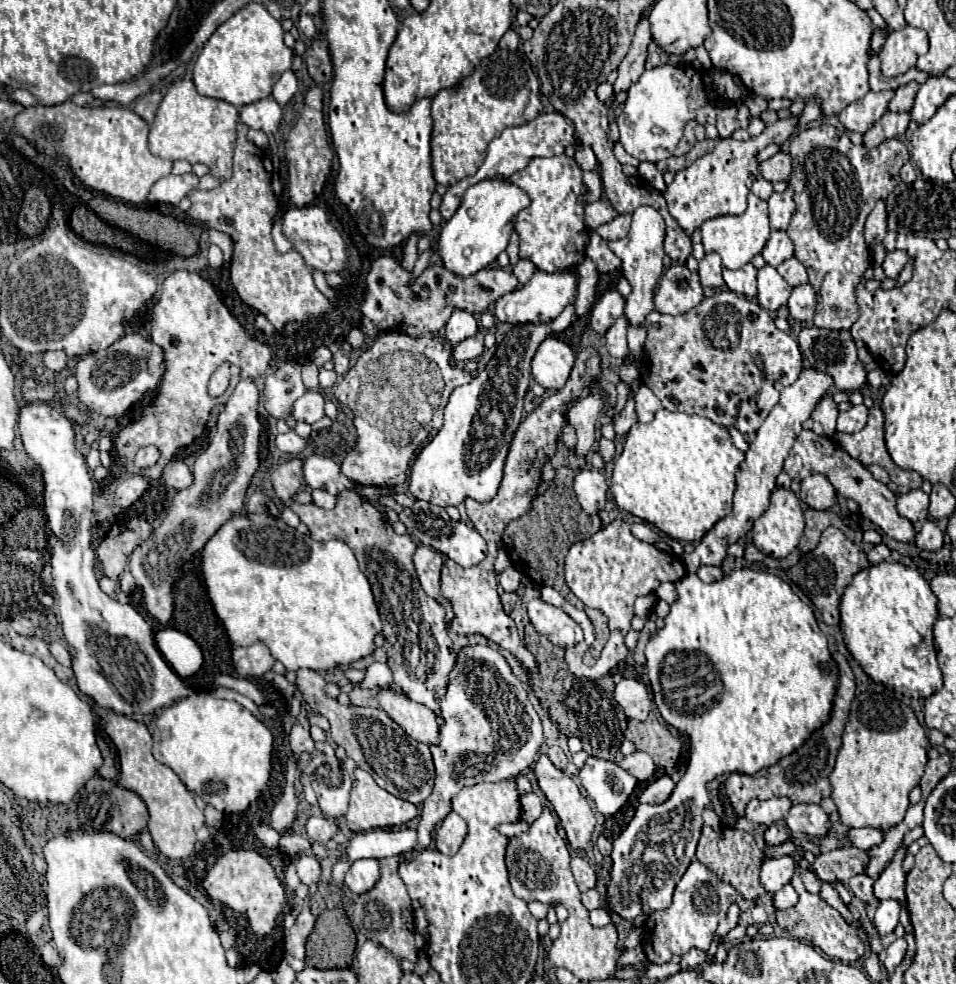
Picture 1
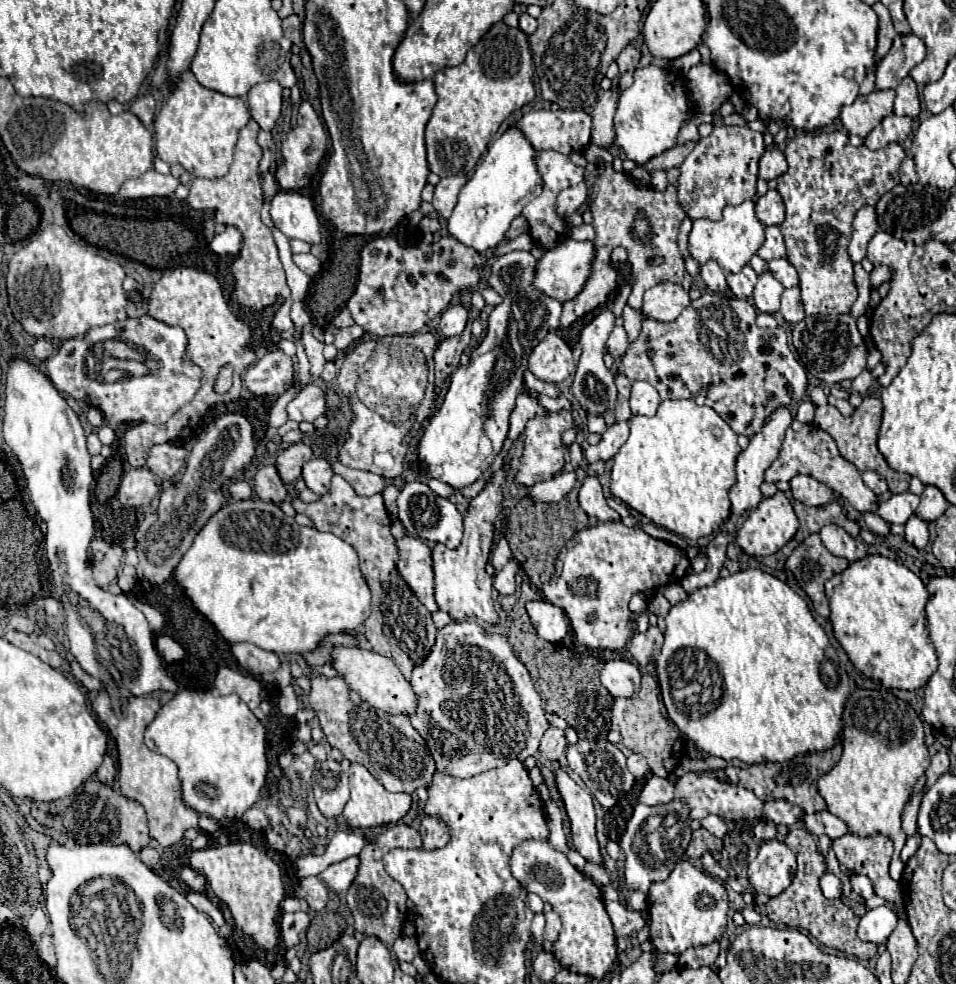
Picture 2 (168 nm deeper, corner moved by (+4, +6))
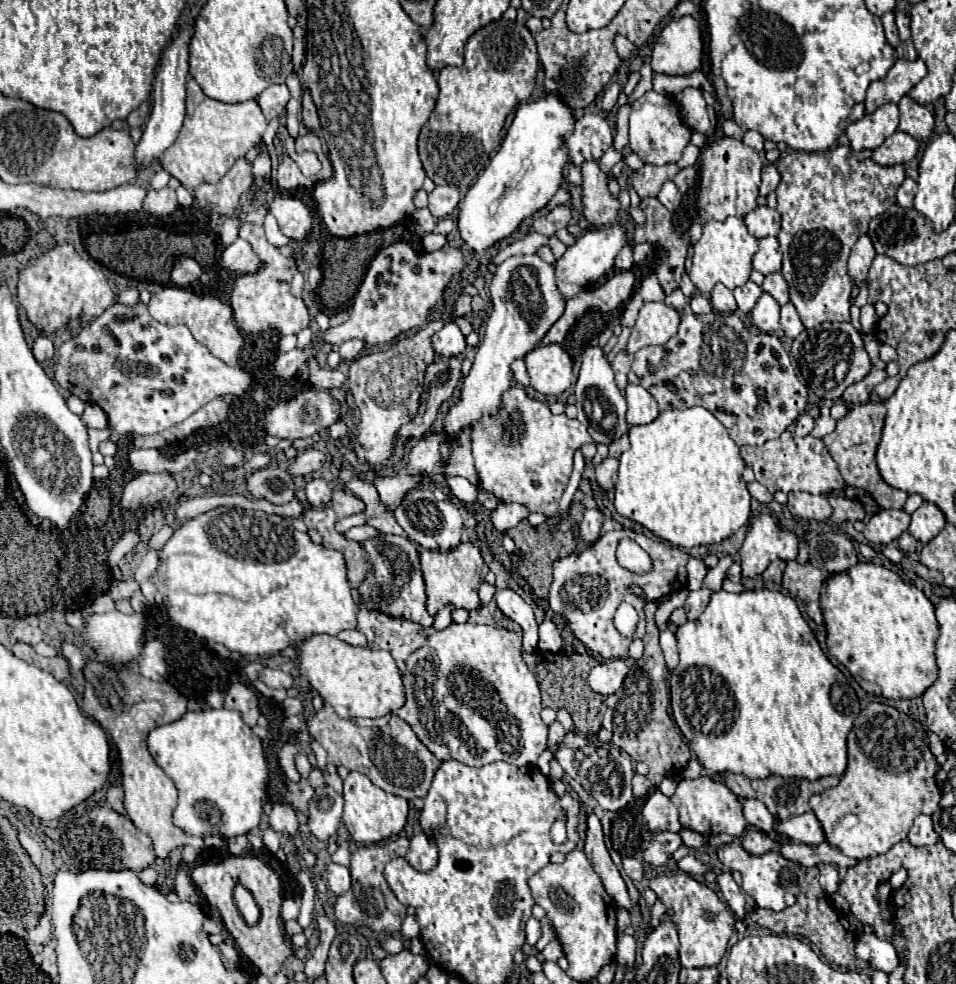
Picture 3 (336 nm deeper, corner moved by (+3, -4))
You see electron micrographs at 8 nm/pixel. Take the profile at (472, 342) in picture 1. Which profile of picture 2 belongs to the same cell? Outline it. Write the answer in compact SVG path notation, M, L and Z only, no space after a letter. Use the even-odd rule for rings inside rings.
M471 319L468 320L467 325L462 334L452 336L452 338L444 338L434 354L434 362L436 362L436 390L442 388L444 380L456 370L456 366L460 364L460 356L462 352L470 346L471 333Z

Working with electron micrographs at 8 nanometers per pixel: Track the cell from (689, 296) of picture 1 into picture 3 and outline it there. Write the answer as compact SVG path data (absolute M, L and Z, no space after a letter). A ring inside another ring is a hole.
M649 302L639 310L639 316L631 330L625 352L635 354L645 346L665 344L669 338L675 336L677 328L679 328L677 310L669 308L665 302Z

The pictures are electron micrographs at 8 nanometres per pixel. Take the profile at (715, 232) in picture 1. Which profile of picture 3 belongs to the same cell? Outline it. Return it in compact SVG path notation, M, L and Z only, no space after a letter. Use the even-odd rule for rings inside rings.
M737 216L727 218L725 222L707 222L703 226L701 240L693 246L693 266L689 276L699 292L711 292L715 284L725 284L729 290L743 286L751 274L751 258L759 246L759 240L749 234L745 222Z

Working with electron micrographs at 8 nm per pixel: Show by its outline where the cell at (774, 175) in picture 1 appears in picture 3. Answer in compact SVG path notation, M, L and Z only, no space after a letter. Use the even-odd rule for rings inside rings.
M767 164L767 166L763 168L763 172L761 172L761 186L759 186L759 194L761 194L761 196L767 196L769 192L773 192L773 190L777 188L779 180L781 180L781 176L779 176L777 168L775 168L773 164Z

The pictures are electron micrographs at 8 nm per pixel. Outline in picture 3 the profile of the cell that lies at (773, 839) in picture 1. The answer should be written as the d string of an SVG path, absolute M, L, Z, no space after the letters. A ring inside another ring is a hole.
M747 830L745 838L743 838L743 848L751 854L765 854L765 852L773 850L773 840L765 832Z

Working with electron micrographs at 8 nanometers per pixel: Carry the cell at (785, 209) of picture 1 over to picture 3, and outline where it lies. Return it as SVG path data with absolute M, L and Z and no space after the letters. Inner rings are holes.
M757 206L753 212L749 212L745 218L747 230L755 238L765 238L765 236L775 236L779 232L779 212L771 210L769 206Z

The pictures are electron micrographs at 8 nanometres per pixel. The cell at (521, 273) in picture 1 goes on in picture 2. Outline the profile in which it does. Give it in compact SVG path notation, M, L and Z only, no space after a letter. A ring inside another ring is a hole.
M510 252L510 254L500 256L492 264L488 284L504 298L504 302L492 310L492 314L488 318L488 332L486 332L482 344L472 352L470 364L458 366L458 370L452 374L444 402L442 402L440 410L430 418L426 430L420 438L418 458L422 462L426 462L428 478L436 478L454 488L464 488L464 486L474 484L486 472L486 468L492 466L494 458L500 454L504 440L508 436L510 414L514 410L516 396L524 388L524 372L528 368L528 356L534 350L534 346L548 332L552 332L560 326L562 304L542 296L540 292L534 292L534 288L530 284L532 276L534 276L534 268L536 268L536 258L530 252Z

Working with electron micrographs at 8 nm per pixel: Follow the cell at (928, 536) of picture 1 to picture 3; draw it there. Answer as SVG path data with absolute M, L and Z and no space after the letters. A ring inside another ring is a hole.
M903 532L903 534L899 536L899 548L901 548L903 554L911 554L911 552L915 552L915 548L917 548L917 540L915 540L909 532Z

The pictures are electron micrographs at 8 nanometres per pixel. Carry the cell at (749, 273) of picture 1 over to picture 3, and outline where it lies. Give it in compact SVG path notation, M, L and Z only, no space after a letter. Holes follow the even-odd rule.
M749 280L749 282L745 282L743 286L735 288L733 294L735 294L735 300L737 300L737 304L739 304L739 310L741 310L743 314L749 314L751 308L755 306L755 302L761 298L763 290L761 290L761 286L757 286L755 282Z

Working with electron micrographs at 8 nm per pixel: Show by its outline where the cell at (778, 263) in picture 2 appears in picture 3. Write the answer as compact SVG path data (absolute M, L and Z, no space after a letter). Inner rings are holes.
M773 272L773 274L767 274L761 288L771 294L781 306L789 302L789 286L785 282L785 278L779 274L779 272Z

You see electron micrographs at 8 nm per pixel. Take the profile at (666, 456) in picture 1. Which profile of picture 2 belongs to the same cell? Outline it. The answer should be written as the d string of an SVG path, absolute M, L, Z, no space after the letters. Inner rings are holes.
M664 400L652 418L632 416L630 436L614 456L610 492L654 524L688 540L698 540L714 534L730 516L728 492L736 480L734 462L738 454L738 436L712 408L698 406L692 400Z

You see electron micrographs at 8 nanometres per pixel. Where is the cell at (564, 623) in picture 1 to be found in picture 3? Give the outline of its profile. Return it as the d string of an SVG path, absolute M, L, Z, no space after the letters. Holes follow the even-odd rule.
M551 620L541 622L539 626L539 650L543 652L559 652L561 650L561 634Z

